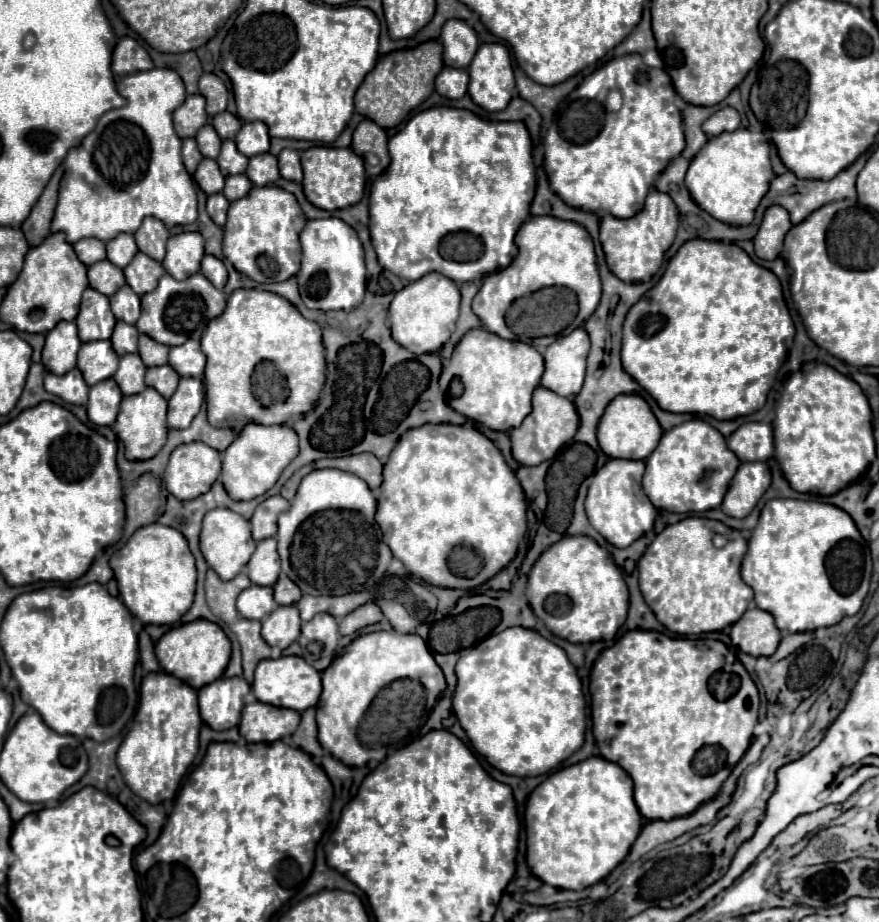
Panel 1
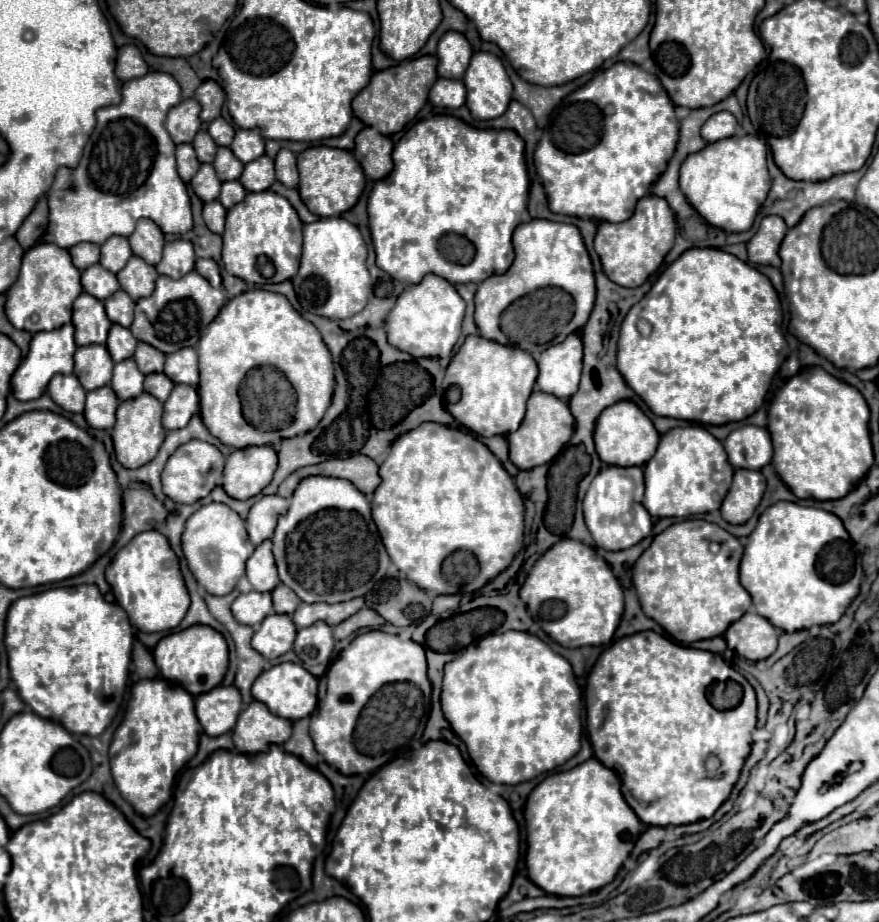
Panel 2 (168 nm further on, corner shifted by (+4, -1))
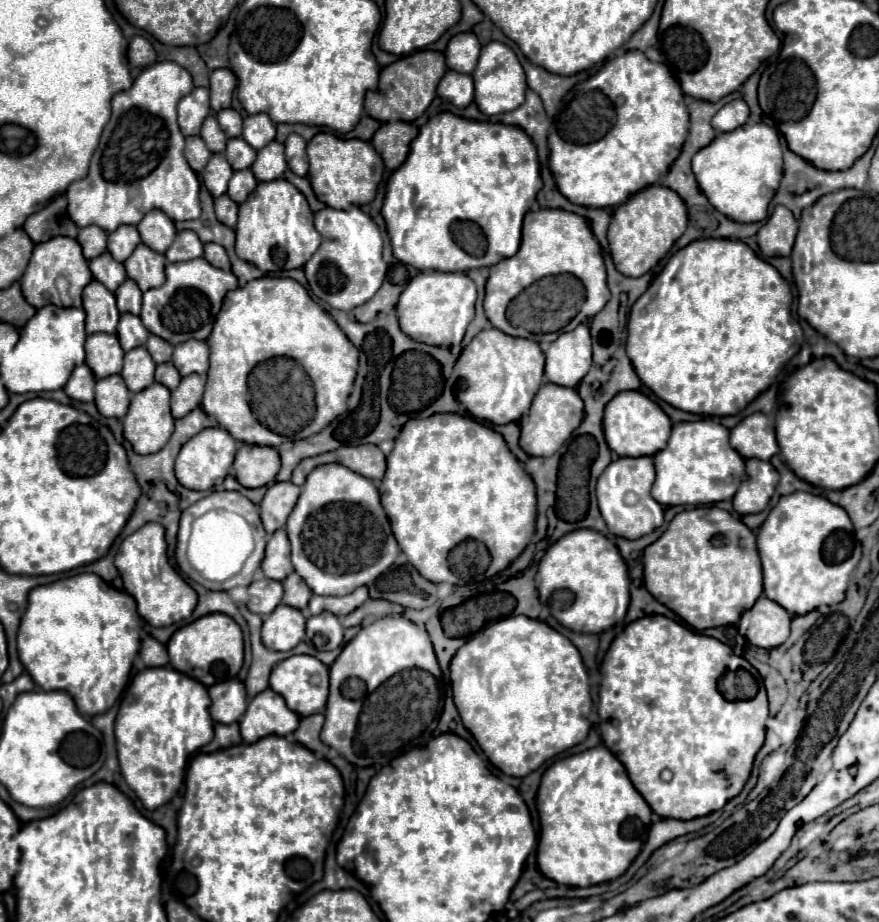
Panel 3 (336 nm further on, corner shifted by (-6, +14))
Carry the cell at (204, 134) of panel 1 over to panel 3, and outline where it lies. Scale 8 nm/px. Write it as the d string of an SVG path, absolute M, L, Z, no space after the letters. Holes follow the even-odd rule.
M212 115L206 117L206 121L204 121L204 125L202 125L200 137L206 141L206 145L208 145L208 149L210 149L212 153L224 153L224 145L226 145L226 141L228 141L228 137L226 137L226 133L220 129L216 117L212 117Z

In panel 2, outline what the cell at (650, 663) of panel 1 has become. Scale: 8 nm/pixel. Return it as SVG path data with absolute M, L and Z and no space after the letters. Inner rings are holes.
M644 630L644 632L636 632L632 636L624 636L620 640L616 640L608 650L604 650L600 654L600 658L596 660L590 676L588 676L588 688L586 688L586 726L588 726L588 736L594 748L594 756L596 760L600 760L606 768L616 770L616 774L620 776L622 782L622 794L628 802L628 806L636 812L636 816L648 824L648 826L682 826L682 824L692 824L704 818L710 818L730 796L732 786L736 784L740 770L744 766L744 760L750 754L750 744L752 744L752 732L757 724L757 698L754 688L749 682L737 672L731 665L728 665L719 654L712 654L706 650L694 650L694 648L686 648L680 646L652 630ZM734 680L743 688L743 698L740 706L736 706L734 710L726 710L726 712L718 712L708 700L706 700L707 689L714 682L725 682Z

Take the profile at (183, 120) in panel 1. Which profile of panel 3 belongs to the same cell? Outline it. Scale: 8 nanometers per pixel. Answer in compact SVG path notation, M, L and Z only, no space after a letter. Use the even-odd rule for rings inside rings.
M194 87L192 93L182 97L178 103L178 125L180 125L182 133L184 135L198 135L208 113L210 113L208 89Z

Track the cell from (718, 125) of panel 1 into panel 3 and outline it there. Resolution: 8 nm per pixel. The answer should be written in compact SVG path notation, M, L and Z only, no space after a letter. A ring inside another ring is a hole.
M736 99L736 101L730 101L726 103L714 117L712 117L712 127L716 131L732 131L740 125L746 123L750 111L748 111L748 105L744 99Z

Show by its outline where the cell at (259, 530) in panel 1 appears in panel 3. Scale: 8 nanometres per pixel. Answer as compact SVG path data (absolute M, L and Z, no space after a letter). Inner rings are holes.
M286 481L274 483L268 487L262 503L260 503L260 519L268 535L286 525L288 515L292 513L300 495L300 487Z

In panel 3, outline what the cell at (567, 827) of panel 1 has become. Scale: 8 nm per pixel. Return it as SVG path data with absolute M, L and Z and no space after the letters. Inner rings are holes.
M604 745L552 763L542 775L536 805L540 813L538 867L548 879L570 887L588 887L620 877L638 855L646 827L652 823L652 809L648 809L644 797L636 793L624 765L620 765Z

